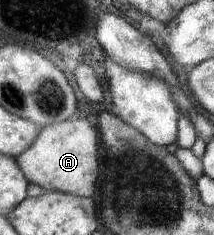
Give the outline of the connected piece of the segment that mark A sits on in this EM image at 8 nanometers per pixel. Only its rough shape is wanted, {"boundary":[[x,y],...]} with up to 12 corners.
{"boundary":[[68,119],[42,127],[18,158],[46,192],[92,197],[96,129]]}

